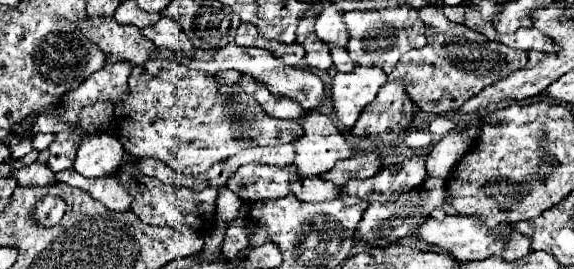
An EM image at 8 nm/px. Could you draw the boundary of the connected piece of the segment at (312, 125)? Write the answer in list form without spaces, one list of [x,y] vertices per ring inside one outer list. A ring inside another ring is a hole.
[[[309,112],[307,118],[303,118],[303,136],[295,142],[295,166],[299,176],[317,176],[321,172],[327,172],[335,166],[337,160],[345,160],[353,156],[353,150],[349,148],[347,138],[333,126],[329,116]]]

